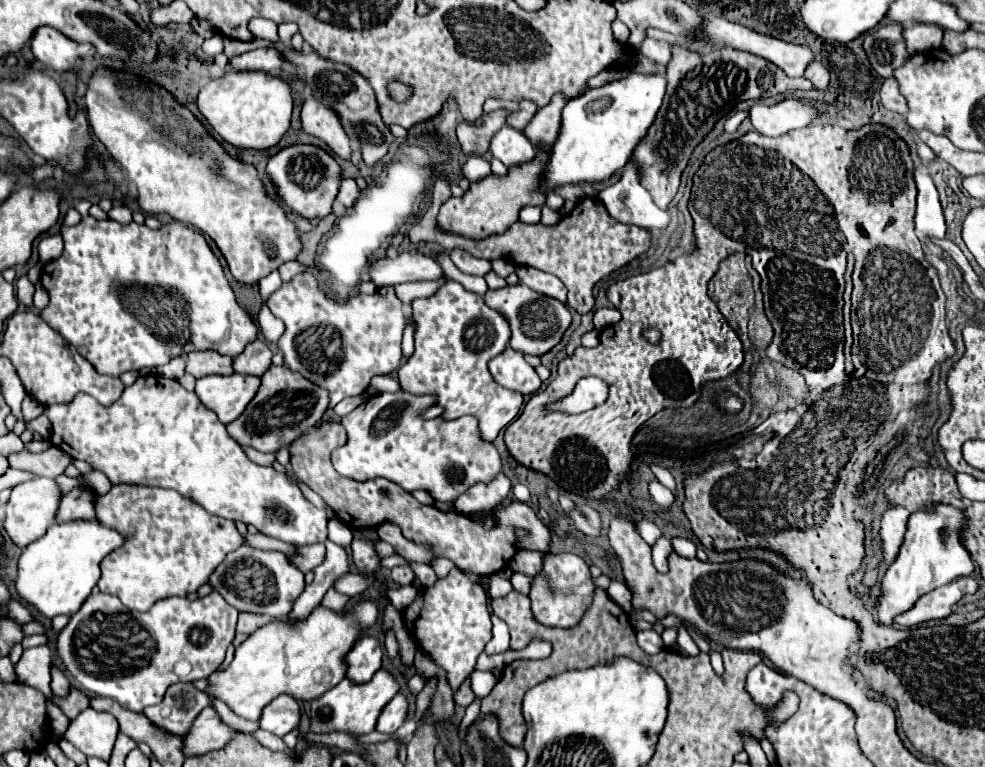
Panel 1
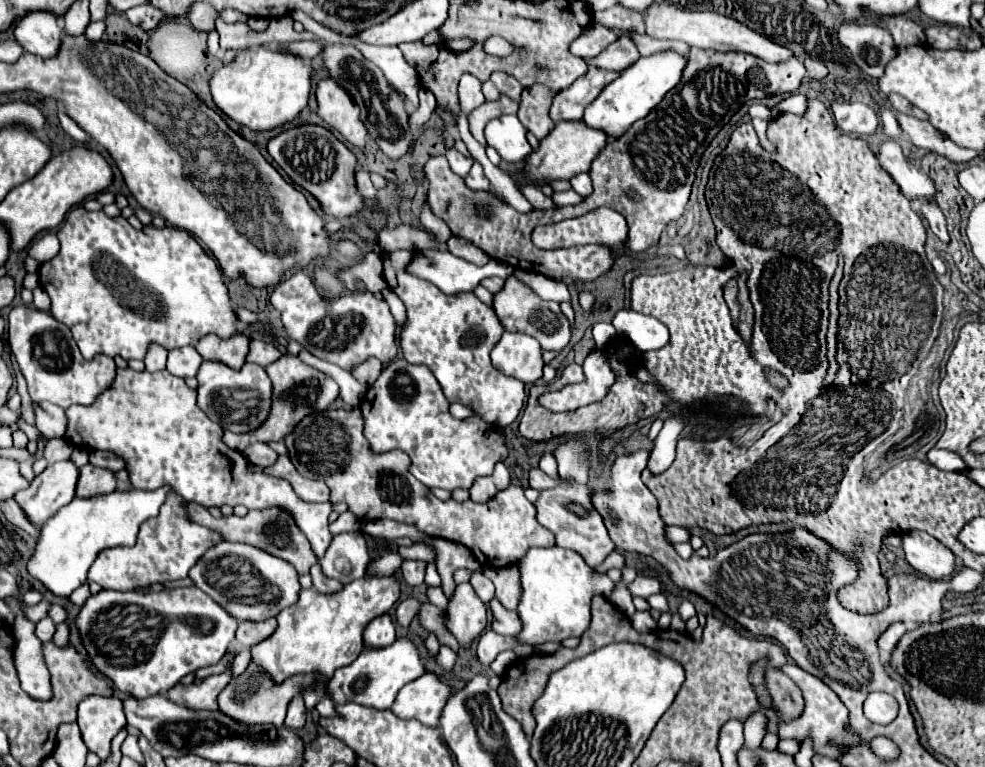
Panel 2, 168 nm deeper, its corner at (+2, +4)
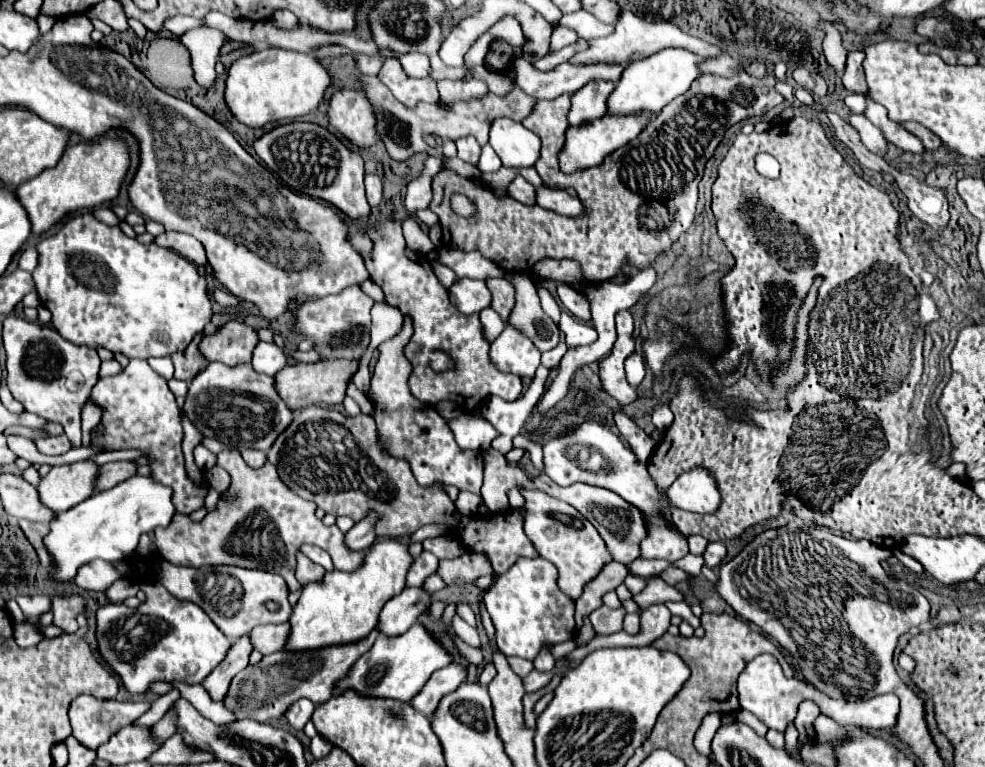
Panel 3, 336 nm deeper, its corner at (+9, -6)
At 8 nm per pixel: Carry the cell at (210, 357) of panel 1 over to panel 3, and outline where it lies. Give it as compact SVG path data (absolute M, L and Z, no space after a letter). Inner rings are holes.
M229 321L223 327L207 333L199 345L207 361L221 361L225 365L239 365L251 361L259 337L251 325Z

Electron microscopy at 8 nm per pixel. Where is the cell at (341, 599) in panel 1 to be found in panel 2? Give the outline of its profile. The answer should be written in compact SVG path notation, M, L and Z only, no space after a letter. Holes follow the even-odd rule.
M314 565L314 567L310 569L310 575L312 575L312 583L314 583L314 589L316 589L316 591L330 593L330 591L338 591L338 589L342 589L342 587L344 587L340 581L324 577L324 575L322 575L322 571L320 571L320 565Z

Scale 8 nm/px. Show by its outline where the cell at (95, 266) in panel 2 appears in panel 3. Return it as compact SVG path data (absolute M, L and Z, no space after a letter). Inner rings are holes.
M83 211L79 215L75 215L73 219L69 219L67 223L63 223L57 231L53 231L51 235L43 237L39 243L37 243L37 253L39 253L39 263L33 271L33 281L35 281L35 287L37 287L37 293L41 297L41 303L53 313L53 327L59 331L61 337L67 337L71 343L75 345L89 345L89 347L97 347L97 345L103 345L107 347L109 351L113 353L125 353L127 357L135 359L149 359L149 357L167 357L171 353L177 353L177 351L185 351L185 347L189 345L189 341L195 337L195 333L203 331L205 325L211 321L211 301L207 297L207 283L205 283L205 277L201 277L197 273L197 267L187 261L185 257L177 255L175 251L171 249L165 249L165 247L159 247L159 245L143 245L139 243L137 239L129 239L119 227L109 227L105 223L101 223L99 219L95 219L93 213L89 211Z

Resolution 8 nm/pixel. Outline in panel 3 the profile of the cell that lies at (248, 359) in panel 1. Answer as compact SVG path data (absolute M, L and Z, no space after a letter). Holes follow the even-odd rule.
M259 341L253 351L253 369L265 375L277 375L287 365L287 355L275 343Z

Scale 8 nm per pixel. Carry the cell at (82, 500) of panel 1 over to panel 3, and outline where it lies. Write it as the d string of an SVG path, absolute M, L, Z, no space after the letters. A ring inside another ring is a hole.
M115 461L115 463L107 463L103 465L99 479L97 479L97 491L105 491L111 489L113 485L125 481L127 477L137 473L137 465L133 461Z

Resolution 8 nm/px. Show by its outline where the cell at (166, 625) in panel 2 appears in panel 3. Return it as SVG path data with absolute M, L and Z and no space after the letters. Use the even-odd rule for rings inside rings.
M155 579L143 581L141 591L145 591L147 599L137 609L131 609L123 603L109 603L105 607L99 607L99 611L97 611L99 653L109 663L109 667L121 677L123 685L131 693L147 691L149 683L153 683L153 681L201 683L215 669L215 665L219 661L223 661L231 643L215 627L215 623L207 617L207 613L199 605L177 599L175 595L167 593L167 589L163 589L163 585L159 585L159 581L155 581Z

